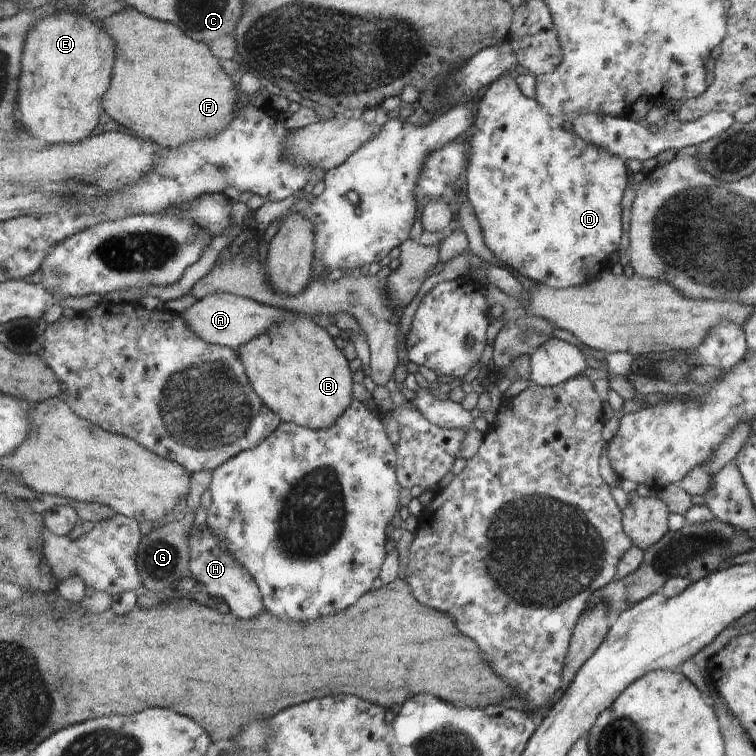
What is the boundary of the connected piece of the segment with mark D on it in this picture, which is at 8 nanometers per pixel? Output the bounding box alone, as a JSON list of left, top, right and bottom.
[467,73,628,289]

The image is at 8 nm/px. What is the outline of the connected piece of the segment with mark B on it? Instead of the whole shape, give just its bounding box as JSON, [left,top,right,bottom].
[238,313,353,430]

